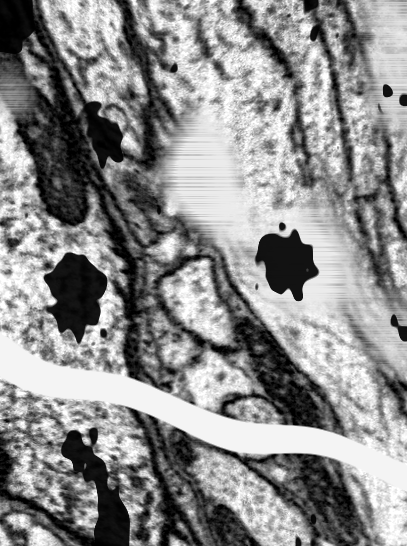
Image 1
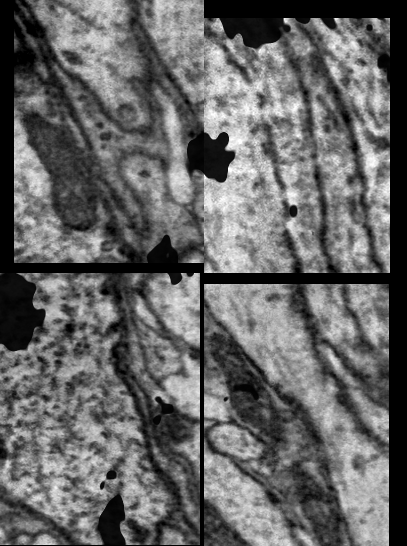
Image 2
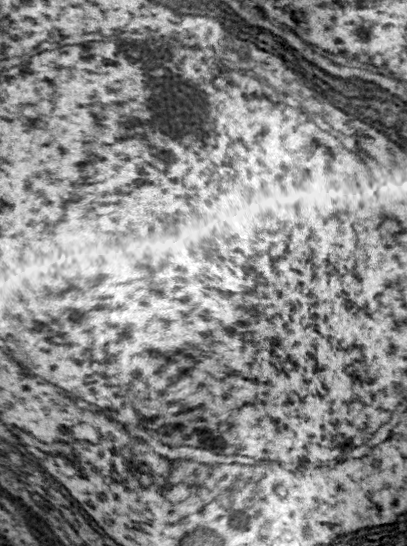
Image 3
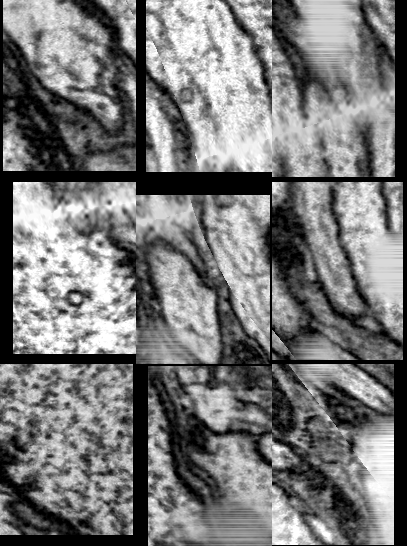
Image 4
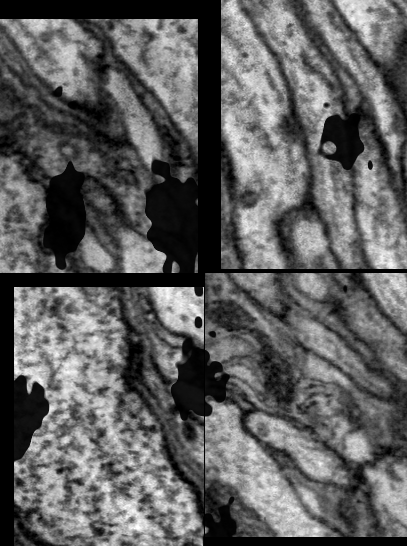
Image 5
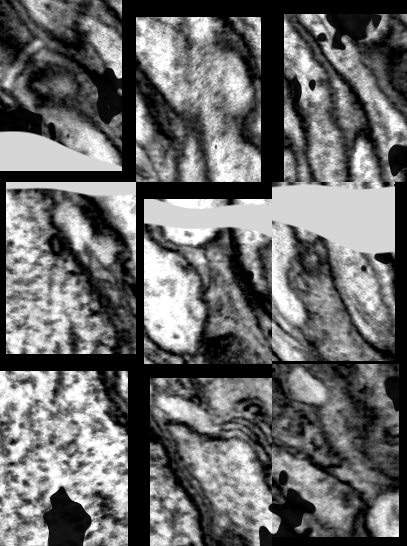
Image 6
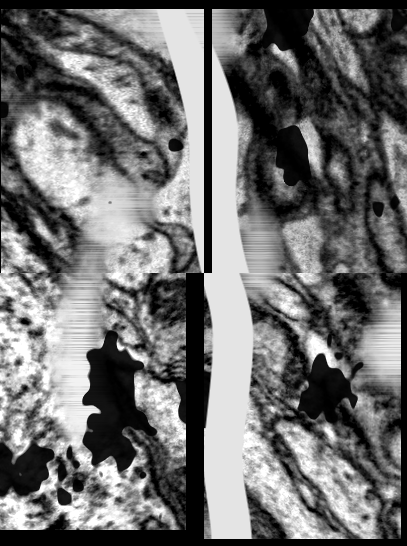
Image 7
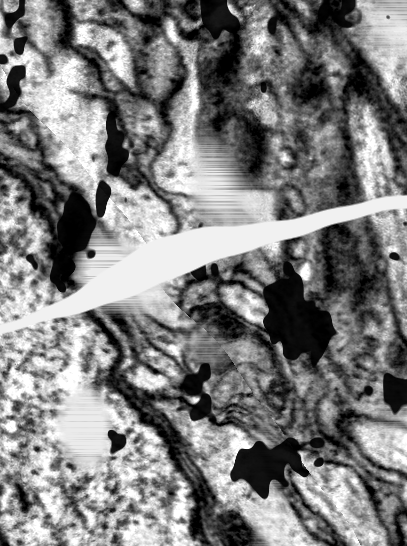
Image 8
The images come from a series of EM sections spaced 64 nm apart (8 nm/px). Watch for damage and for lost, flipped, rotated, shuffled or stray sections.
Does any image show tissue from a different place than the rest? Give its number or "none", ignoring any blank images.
3

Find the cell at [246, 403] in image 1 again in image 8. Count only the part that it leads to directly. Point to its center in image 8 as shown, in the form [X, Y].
[338, 491]

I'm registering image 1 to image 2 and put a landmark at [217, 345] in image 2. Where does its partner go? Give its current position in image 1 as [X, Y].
[241, 319]

